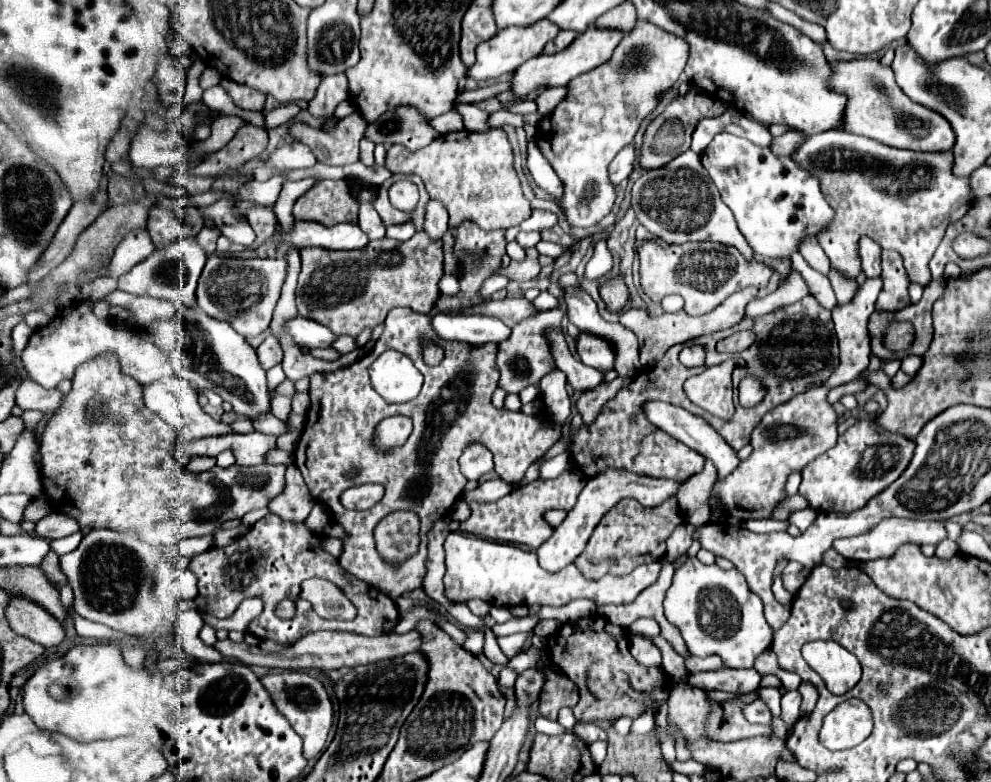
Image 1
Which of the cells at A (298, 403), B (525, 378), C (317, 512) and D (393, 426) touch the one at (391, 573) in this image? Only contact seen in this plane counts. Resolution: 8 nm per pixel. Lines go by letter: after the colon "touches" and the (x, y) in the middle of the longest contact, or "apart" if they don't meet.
A: touches (309, 403)
B: touches (496, 366)
C: touches (326, 508)
D: touches (393, 448)

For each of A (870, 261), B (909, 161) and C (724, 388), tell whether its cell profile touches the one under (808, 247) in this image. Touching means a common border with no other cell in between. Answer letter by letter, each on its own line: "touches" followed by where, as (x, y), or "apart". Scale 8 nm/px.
A: apart
B: touches (824, 252)
C: apart

